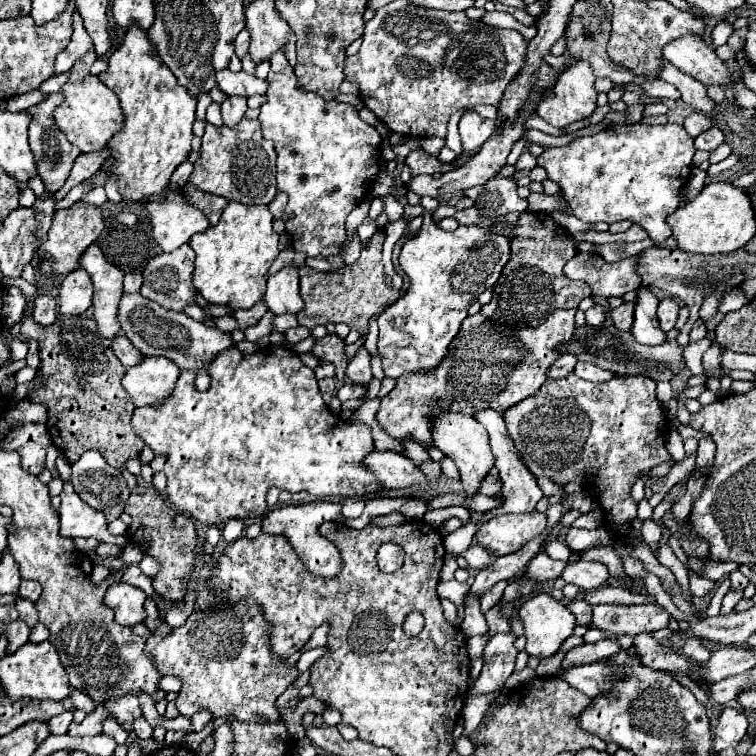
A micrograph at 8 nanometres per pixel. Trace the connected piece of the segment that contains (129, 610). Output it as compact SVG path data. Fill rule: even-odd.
M122 581L122 583L114 583L108 587L104 603L114 609L116 623L124 627L134 627L138 623L144 623L146 619L146 611L144 611L146 599L148 597L142 589L132 587Z

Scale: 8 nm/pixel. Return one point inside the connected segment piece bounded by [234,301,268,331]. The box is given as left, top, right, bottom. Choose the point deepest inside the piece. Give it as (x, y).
(246, 318)

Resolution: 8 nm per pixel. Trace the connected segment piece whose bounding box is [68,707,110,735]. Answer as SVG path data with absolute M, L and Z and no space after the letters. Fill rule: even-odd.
M98 707L92 715L88 715L84 721L82 721L82 725L70 725L70 735L96 735L96 733L102 733L102 723L104 723L104 719L106 717L110 717L110 713L106 711L106 709L102 709L102 707Z

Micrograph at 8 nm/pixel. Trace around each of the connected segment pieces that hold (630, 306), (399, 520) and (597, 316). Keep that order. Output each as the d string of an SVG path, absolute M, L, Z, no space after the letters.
M622 303L620 307L610 311L610 319L616 329L620 331L630 331L632 321L634 321L634 303Z
M393 512L384 517L376 517L376 521L372 521L378 527L388 527L400 525L405 522L405 517L400 512Z
M592 305L592 307L586 311L586 321L588 321L588 325L592 325L592 327L600 327L602 321L604 321L604 317L606 317L606 313L604 313L604 307L602 307L602 305Z

